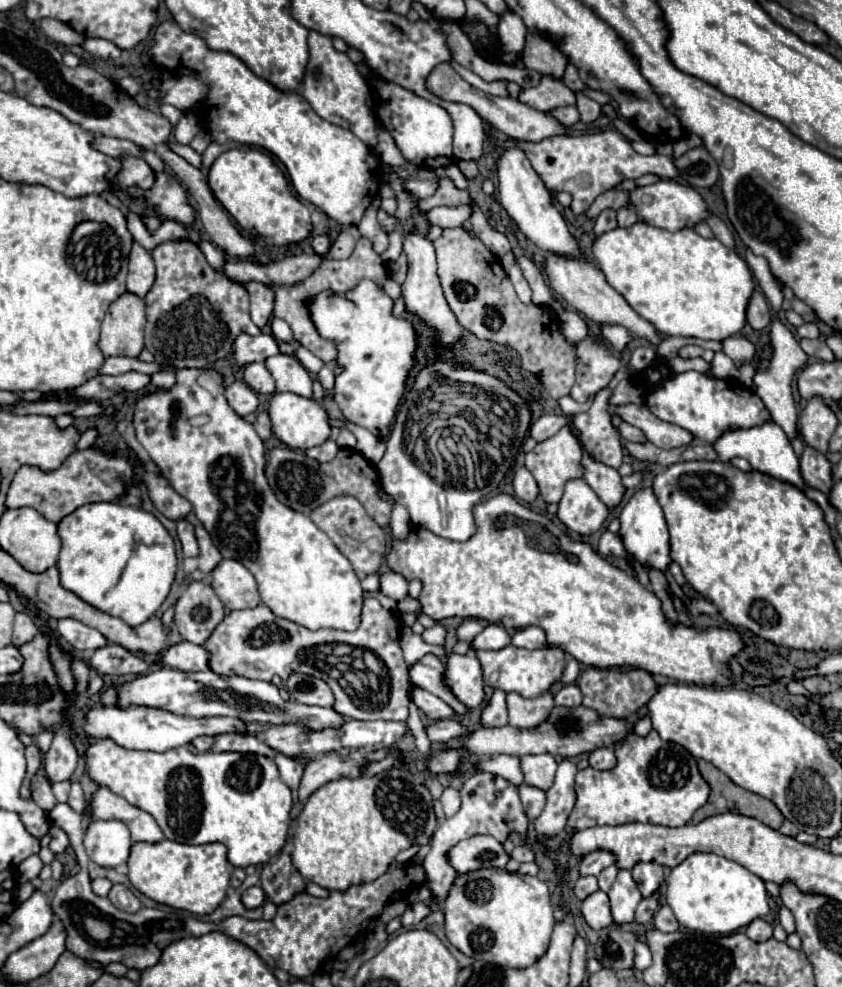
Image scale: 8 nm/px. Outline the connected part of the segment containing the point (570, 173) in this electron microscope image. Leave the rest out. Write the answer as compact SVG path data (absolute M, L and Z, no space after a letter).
M616 130L582 134L582 136L550 136L540 142L508 138L502 144L502 148L514 148L514 146L526 154L532 168L542 178L548 190L564 190L572 196L570 210L574 216L586 214L586 210L590 208L590 204L596 200L598 194L618 186L624 180L634 180L644 174L656 174L660 178L674 178L678 174L672 158L662 154L642 156Z

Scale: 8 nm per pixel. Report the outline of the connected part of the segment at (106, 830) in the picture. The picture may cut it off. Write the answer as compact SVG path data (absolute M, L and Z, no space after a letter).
M92 820L84 834L84 848L92 862L106 868L124 864L130 854L130 832L120 820Z

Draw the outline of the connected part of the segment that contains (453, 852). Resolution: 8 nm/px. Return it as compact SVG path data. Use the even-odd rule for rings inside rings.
M472 836L460 840L458 844L454 844L454 848L450 848L446 856L458 876L480 868L504 868L510 858L508 854L504 854L502 844L492 836Z

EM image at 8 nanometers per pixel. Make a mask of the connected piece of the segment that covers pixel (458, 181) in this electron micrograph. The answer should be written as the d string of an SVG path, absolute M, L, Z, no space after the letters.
M450 164L448 168L446 168L446 174L454 180L454 184L458 186L458 188L462 188L462 190L468 190L468 182L466 182L466 178L464 178L464 174L454 166L454 164Z

